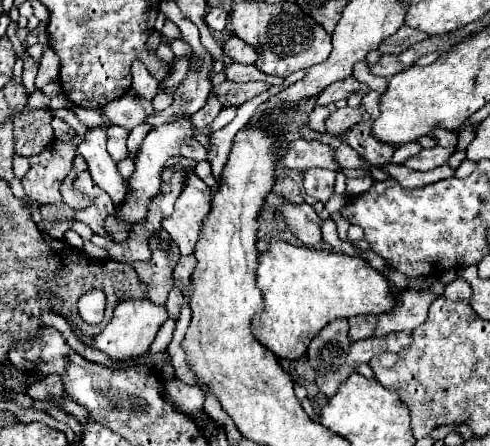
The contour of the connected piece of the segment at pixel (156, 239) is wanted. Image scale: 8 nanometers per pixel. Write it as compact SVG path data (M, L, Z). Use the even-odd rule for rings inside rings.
M160 230L150 238L152 260L150 262L134 262L134 270L138 272L140 282L148 286L148 300L164 306L168 292L172 290L172 270L180 252L176 242L168 236L168 232Z

